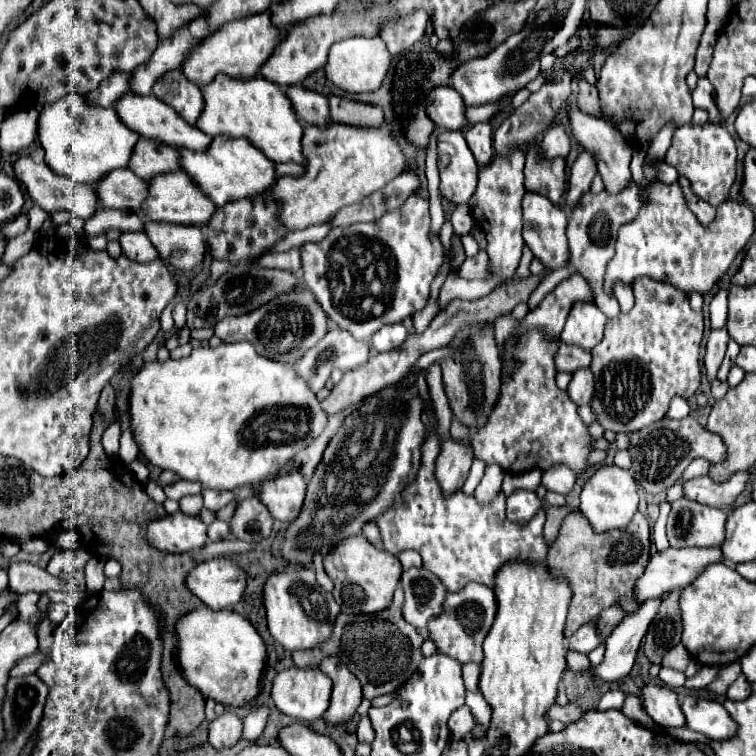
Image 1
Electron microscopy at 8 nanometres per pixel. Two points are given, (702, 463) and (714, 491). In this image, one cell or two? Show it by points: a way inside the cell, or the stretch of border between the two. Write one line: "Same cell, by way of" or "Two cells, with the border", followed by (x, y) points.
Two cells, with the border (682, 485), (691, 480), (694, 480), (695, 478), (708, 475)

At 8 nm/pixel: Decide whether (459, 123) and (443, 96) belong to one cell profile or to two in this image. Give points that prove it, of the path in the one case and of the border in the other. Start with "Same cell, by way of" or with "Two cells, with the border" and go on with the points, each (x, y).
Same cell, by way of (455, 108)

